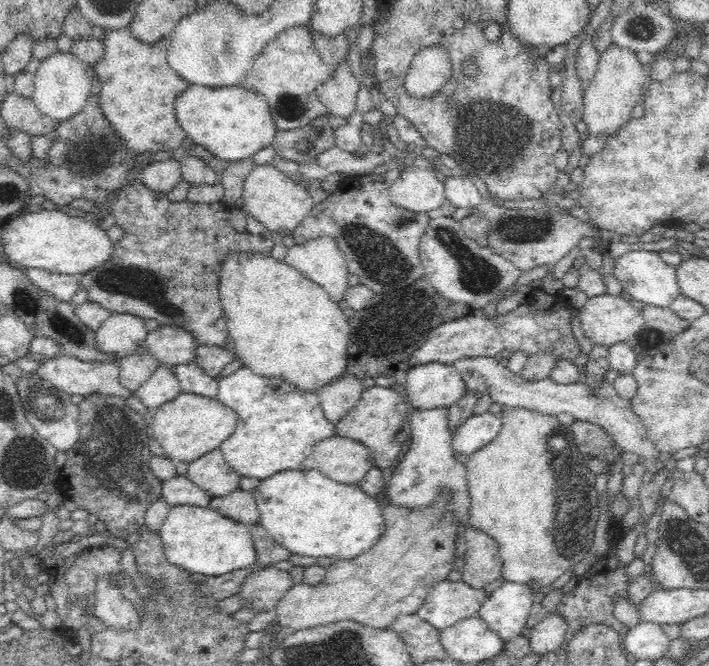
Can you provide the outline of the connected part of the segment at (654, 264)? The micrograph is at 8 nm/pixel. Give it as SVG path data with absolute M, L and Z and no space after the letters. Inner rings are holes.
M631 250L615 259L614 276L626 293L636 300L656 308L670 308L681 295L676 278L676 266L665 263L655 251Z

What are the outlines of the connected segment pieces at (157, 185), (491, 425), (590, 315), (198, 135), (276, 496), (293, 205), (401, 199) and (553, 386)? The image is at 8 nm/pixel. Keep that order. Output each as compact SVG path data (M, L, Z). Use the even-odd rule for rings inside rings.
M177 158L150 163L138 174L139 182L153 192L164 193L165 195L170 190L174 190L182 180L181 164Z
M490 411L469 416L451 437L451 447L458 454L472 454L495 439L502 430L499 415Z
M608 293L588 299L579 309L584 336L593 344L611 347L627 342L644 322L641 312L620 296Z
M191 84L176 97L175 113L186 137L226 163L252 159L252 156L259 150L272 145L277 131L264 95L252 92L240 85L214 88Z
M316 466L307 471L304 471L304 469L284 469L275 472L272 476L259 480L258 486L253 490L253 493L261 518L259 524L269 532L269 535L272 536L276 543L286 548L290 554L298 554L316 559L322 558L322 556L332 558L332 560L351 559L366 552L378 540L380 533L384 530L384 519L382 518L383 508L380 507L380 498L368 495L366 491L362 491L359 484L340 484L338 481L324 476Z
M274 160L266 166L254 166L252 172L244 180L243 210L247 215L254 217L266 228L267 233L288 233L293 235L296 228L312 214L315 203L307 192L307 185L289 178L274 164Z
M406 167L390 186L390 201L403 210L433 215L445 199L445 184L426 169Z
M494 357L461 358L452 365L470 392L490 395L493 402L498 402L504 407L522 407L554 416L566 412L575 420L588 421L603 428L622 452L634 452L640 458L652 462L666 460L666 453L658 451L654 442L646 435L646 429L640 423L640 418L632 411L631 402L620 398L610 382L603 380L600 388L594 393L592 387L585 382L561 385L555 383L549 376L539 381L526 381L524 377L512 373Z

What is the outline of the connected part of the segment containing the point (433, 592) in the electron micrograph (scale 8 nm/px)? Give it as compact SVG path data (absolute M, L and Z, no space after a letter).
M462 579L440 581L427 593L417 613L439 632L454 626L459 620L478 615L488 596L484 589L472 588Z

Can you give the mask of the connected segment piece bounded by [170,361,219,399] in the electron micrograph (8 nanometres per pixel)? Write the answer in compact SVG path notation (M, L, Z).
M196 361L172 365L170 369L172 372L175 372L176 378L180 381L180 386L184 393L212 397L212 399L217 398L218 381L206 375L200 368L200 365L196 364Z

